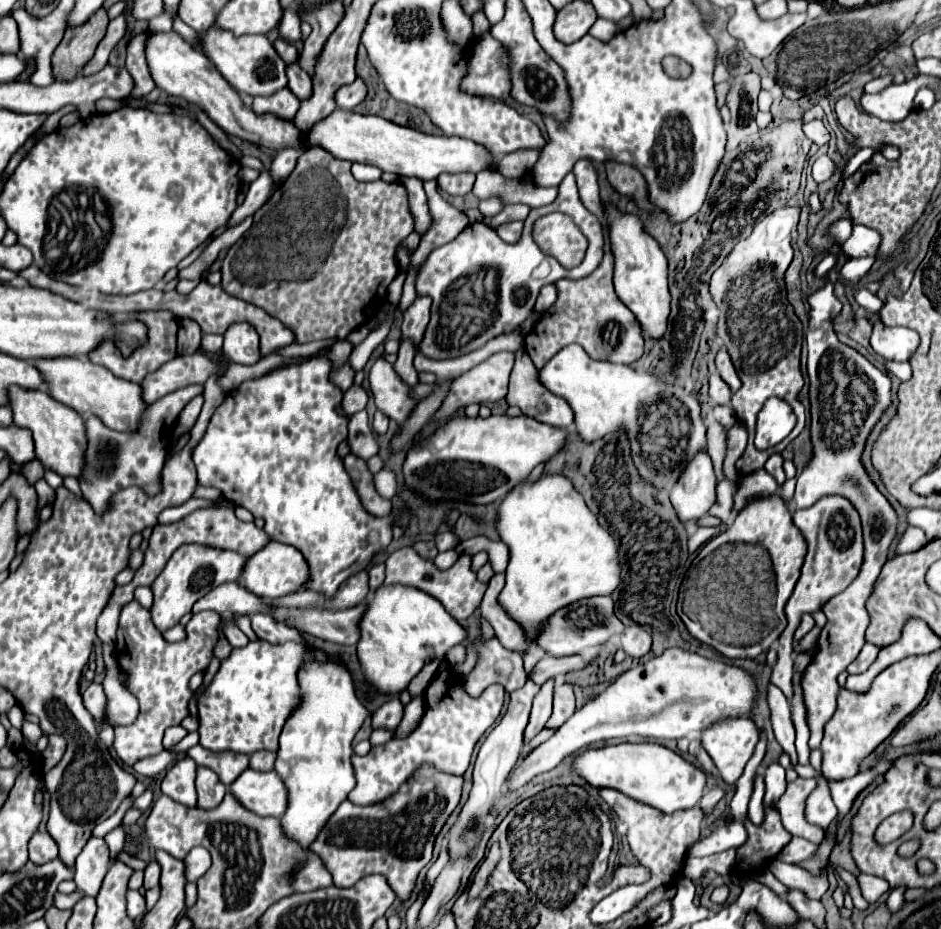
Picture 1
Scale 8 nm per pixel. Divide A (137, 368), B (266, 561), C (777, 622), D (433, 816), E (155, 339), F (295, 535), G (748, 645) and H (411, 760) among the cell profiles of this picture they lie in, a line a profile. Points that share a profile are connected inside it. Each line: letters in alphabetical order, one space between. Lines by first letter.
A E
B
C G
D
F
H

